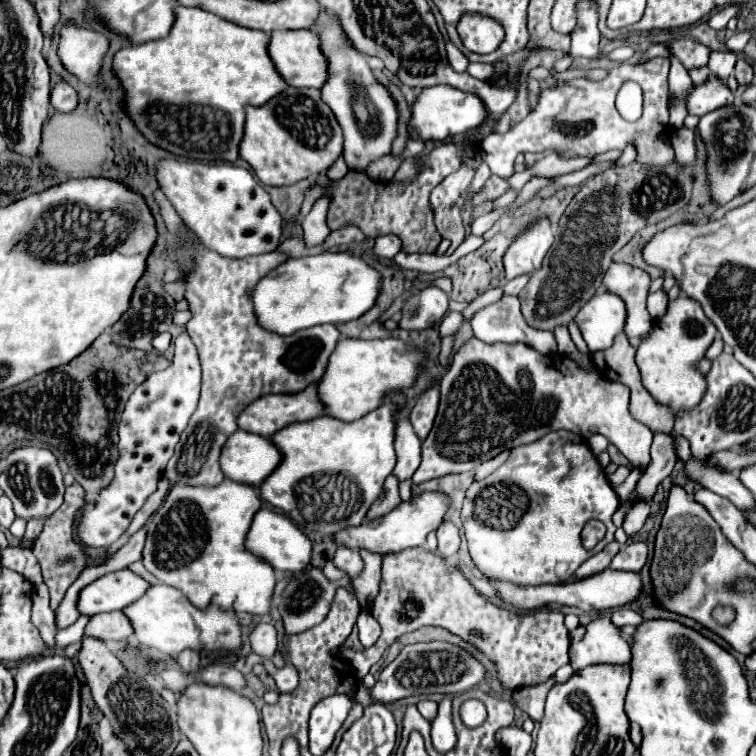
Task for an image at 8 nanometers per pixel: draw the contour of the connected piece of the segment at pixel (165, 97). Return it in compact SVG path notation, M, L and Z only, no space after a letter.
M186 6L176 8L172 32L166 38L118 50L112 60L112 72L124 90L124 112L148 142L176 156L204 162L236 162L240 138L244 136L244 106L260 106L286 86L268 58L268 34L232 26L232 22L216 18L216 14Z

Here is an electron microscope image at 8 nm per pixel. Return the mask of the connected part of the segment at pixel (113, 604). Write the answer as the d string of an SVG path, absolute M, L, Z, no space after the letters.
M130 570L108 572L80 590L76 608L80 616L90 616L90 618L100 612L122 610L124 606L140 598L140 594L148 590L148 586L150 584L144 578L136 576Z

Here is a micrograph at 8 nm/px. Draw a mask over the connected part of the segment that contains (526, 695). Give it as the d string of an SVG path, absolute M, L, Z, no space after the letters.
M550 678L548 682L544 684L534 684L534 686L528 686L528 688L518 688L512 692L512 698L516 702L516 706L526 712L532 720L540 720L544 716L544 700L546 700L546 694L550 692L550 688L554 686L556 682Z

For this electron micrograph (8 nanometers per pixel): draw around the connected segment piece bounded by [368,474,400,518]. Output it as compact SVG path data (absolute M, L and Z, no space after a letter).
M390 474L386 478L386 482L384 482L384 494L370 506L368 518L380 518L380 516L388 514L388 510L392 510L392 508L396 508L400 504L398 484L400 484L400 480L394 474Z

